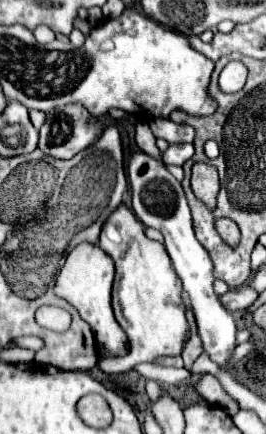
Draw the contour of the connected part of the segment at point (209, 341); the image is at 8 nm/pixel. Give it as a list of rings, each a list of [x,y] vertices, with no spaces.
[[[135,152],[129,158],[129,186],[131,186],[131,208],[135,216],[155,230],[159,230],[165,236],[165,248],[173,262],[173,268],[177,276],[183,282],[183,290],[187,292],[191,310],[195,314],[197,332],[203,340],[203,350],[209,354],[211,360],[215,360],[223,370],[227,370],[233,378],[239,378],[239,368],[233,362],[233,354],[237,348],[237,318],[233,312],[229,312],[219,296],[213,290],[213,262],[205,248],[199,244],[199,240],[193,234],[193,222],[191,222],[191,210],[187,206],[185,192],[181,188],[181,182],[175,180],[163,162],[155,160],[153,156],[145,152]]]

